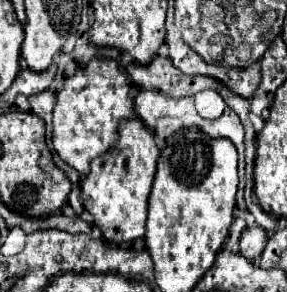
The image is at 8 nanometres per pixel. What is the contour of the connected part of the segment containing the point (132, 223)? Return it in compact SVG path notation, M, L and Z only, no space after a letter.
M130 119L120 125L120 137L116 141L116 159L106 159L106 153L104 153L102 157L96 157L90 163L90 173L80 181L82 203L84 203L84 209L94 217L94 225L102 231L104 241L114 245L126 245L144 237L146 219L148 219L148 195L156 175L158 157L160 157L160 149L154 143L154 135L142 125L140 119Z

